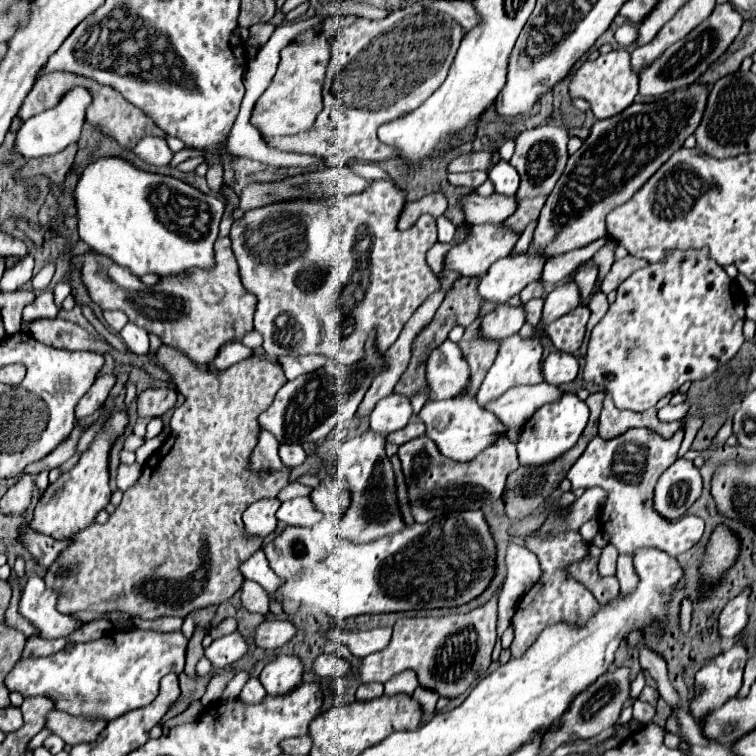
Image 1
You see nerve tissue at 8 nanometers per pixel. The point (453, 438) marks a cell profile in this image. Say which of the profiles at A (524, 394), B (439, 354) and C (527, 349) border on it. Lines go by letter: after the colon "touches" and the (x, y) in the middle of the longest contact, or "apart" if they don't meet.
A: touches (496, 417)
B: touches (445, 398)
C: touches (477, 402)

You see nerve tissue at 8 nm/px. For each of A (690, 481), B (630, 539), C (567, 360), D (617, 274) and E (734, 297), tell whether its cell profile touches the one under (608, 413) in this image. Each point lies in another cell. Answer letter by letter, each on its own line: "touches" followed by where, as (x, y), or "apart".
A: apart
B: touches (639, 427)
C: apart
D: apart
E: touches (626, 409)

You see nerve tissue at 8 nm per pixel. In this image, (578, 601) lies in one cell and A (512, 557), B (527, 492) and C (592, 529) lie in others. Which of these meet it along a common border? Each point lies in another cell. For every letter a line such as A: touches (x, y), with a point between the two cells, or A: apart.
A: touches (537, 578)
B: touches (527, 516)
C: touches (582, 537)

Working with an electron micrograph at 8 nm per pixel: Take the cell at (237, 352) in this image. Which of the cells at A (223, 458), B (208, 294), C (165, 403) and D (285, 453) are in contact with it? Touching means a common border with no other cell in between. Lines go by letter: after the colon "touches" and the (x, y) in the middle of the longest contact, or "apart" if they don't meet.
A: touches (230, 365)
B: touches (222, 347)
C: apart
D: apart

